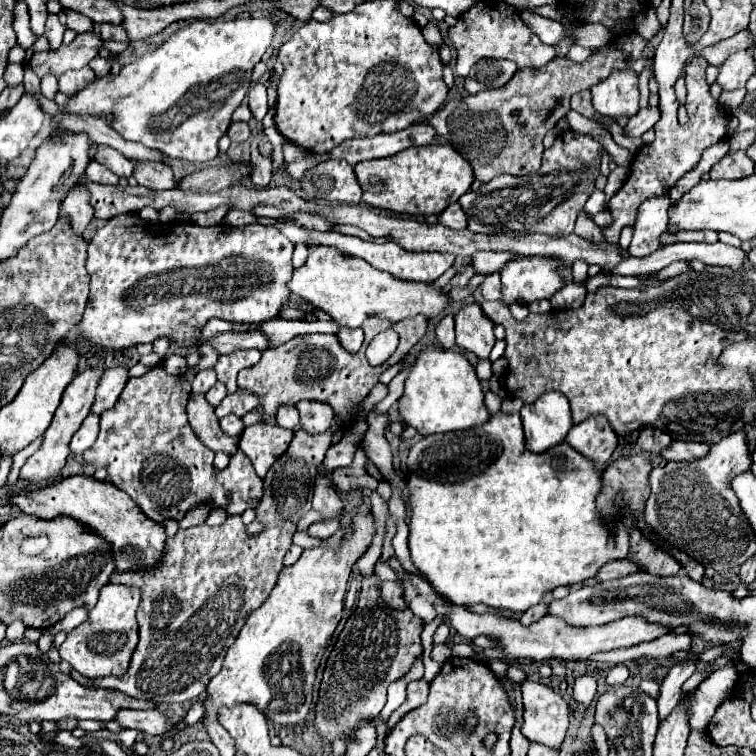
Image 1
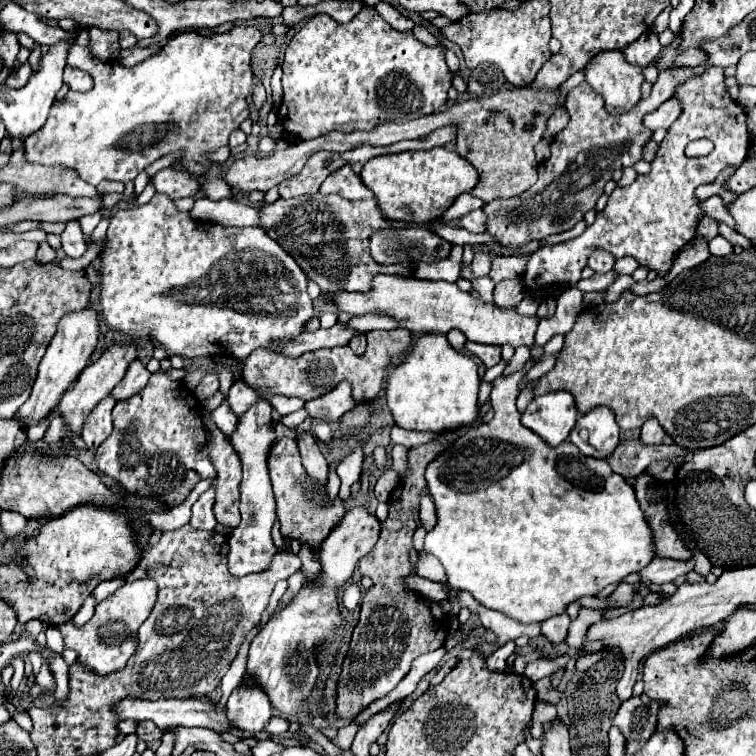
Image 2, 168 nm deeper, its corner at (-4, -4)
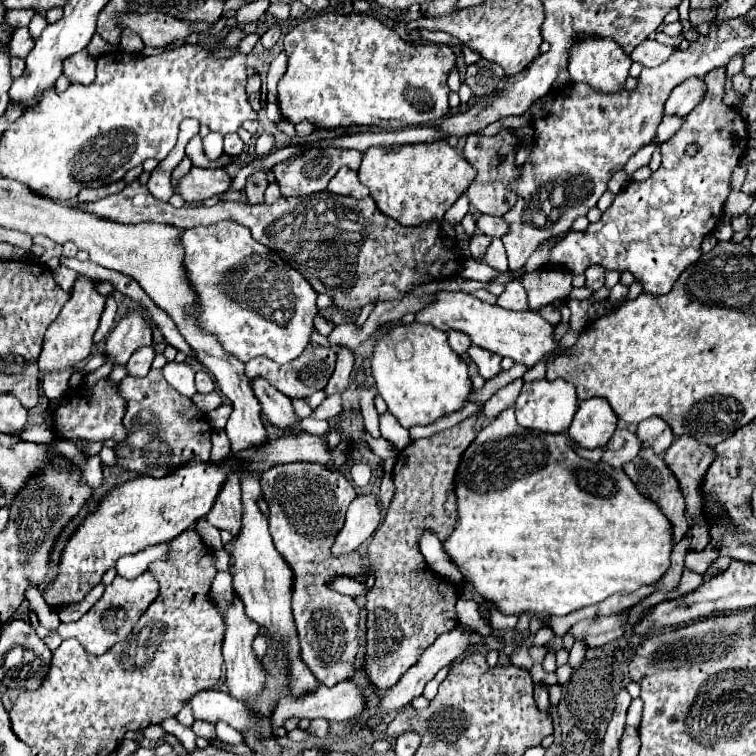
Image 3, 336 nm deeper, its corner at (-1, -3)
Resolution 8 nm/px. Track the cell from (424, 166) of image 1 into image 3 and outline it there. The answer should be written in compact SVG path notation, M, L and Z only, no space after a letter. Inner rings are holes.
M448 141L400 145L392 149L370 147L358 169L358 179L370 189L378 209L402 225L420 225L442 219L474 177L474 167L466 163Z

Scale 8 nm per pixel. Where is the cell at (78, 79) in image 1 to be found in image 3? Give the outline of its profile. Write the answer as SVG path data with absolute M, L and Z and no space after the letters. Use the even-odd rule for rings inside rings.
M86 49L68 57L64 63L64 75L68 77L70 83L90 85L94 81L94 69L96 69L96 59L90 57Z

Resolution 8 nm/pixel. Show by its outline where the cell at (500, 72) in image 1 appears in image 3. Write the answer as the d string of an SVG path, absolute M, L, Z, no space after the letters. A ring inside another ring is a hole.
M480 59L478 63L468 65L466 71L466 85L472 89L474 95L482 97L482 95L490 95L496 91L496 85L502 79L502 67Z

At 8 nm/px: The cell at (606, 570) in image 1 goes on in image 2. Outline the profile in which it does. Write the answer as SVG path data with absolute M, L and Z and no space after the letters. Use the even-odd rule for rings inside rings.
M655 558L653 564L649 564L647 568L643 568L639 572L641 578L651 580L653 584L667 584L673 582L677 576L687 574L693 570L693 558L681 562L681 560L667 560L667 558Z

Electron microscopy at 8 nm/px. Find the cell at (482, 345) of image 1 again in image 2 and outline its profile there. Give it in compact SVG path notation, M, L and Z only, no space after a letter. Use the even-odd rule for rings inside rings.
M467 342L467 344L465 344L465 350L469 350L471 354L475 354L477 358L481 358L481 362L483 362L487 368L495 366L495 364L501 360L501 348L499 348L499 346Z

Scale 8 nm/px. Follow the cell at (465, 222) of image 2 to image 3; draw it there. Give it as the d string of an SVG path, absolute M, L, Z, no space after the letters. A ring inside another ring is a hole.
M484 213L476 217L476 227L480 229L480 233L484 233L484 235L496 235L496 237L502 237L508 231L508 227L506 227L506 223L504 223L502 217L484 215Z

